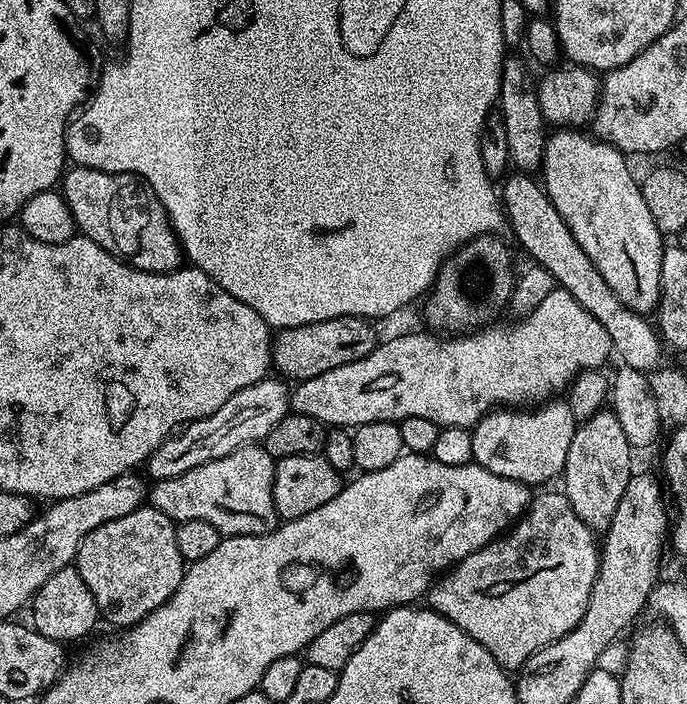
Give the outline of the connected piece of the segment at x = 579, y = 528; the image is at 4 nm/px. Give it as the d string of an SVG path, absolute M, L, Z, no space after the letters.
M563 491L544 492L529 503L527 512L507 532L443 573L428 589L426 600L433 612L442 614L454 622L458 630L474 638L501 668L518 670L538 650L570 634L570 630L582 622L599 568L598 540L592 529L574 514Z

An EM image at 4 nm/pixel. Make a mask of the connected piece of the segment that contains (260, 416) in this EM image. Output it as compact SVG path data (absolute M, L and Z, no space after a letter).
M265 378L238 390L238 394L226 398L214 414L185 424L175 434L167 436L147 458L147 479L155 482L178 478L178 474L186 474L186 470L194 470L194 466L202 466L202 462L217 460L247 444L263 442L266 434L270 434L270 430L274 430L290 411L289 385L283 379L272 379Z

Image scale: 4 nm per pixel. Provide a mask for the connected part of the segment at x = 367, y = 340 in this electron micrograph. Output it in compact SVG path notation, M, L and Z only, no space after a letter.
M339 316L297 328L281 328L272 337L272 368L292 382L318 378L326 370L358 362L373 351L378 343L375 330L362 316Z

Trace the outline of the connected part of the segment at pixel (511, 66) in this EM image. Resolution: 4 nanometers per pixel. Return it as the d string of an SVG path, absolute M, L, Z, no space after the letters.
M509 55L502 66L498 115L506 126L506 138L510 141L508 159L511 167L529 174L535 173L544 163L546 121L538 102L537 87L537 81L532 81L531 70L518 57Z

